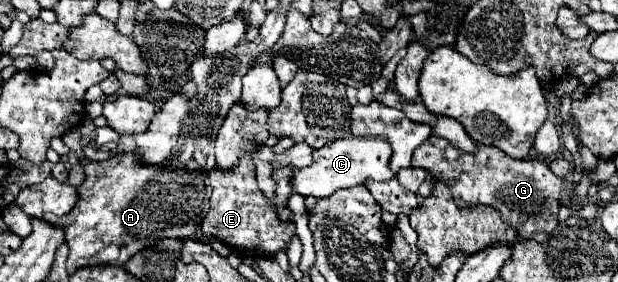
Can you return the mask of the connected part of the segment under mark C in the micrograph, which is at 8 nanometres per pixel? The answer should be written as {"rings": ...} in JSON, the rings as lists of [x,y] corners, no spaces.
{"rings":[[[345,137],[335,143],[329,143],[327,147],[313,151],[313,163],[309,167],[293,169],[291,185],[293,185],[293,191],[303,197],[323,199],[323,197],[333,195],[339,189],[361,185],[367,179],[387,181],[395,177],[395,173],[389,169],[389,157],[391,157],[391,145],[383,139]]]}

